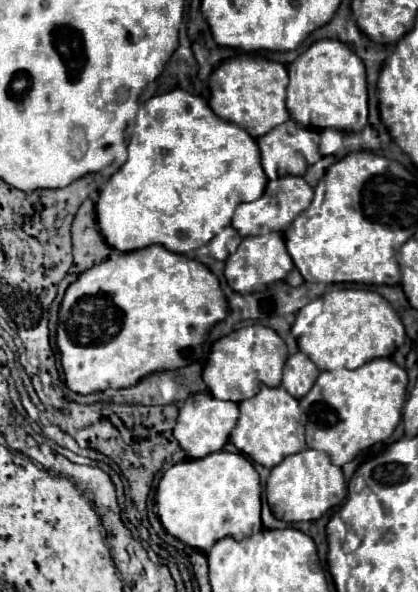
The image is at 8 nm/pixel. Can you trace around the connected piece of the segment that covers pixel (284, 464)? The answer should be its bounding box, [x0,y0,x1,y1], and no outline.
[266,450,346,520]

